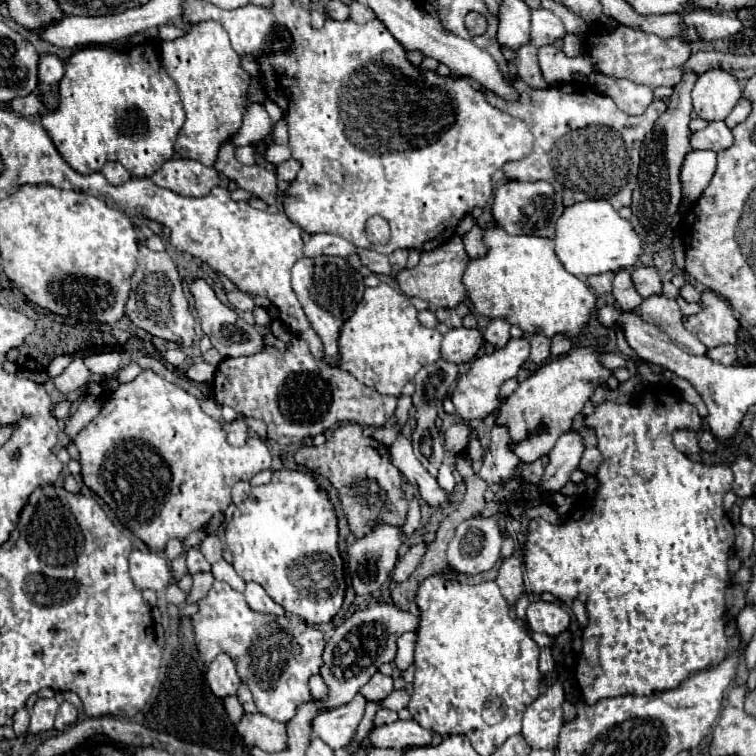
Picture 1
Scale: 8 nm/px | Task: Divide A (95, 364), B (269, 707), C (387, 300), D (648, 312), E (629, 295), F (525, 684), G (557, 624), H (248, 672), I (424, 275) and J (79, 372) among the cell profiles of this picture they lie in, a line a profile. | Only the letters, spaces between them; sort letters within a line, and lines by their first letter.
A
B H
C
D
E
F
G
I
J

